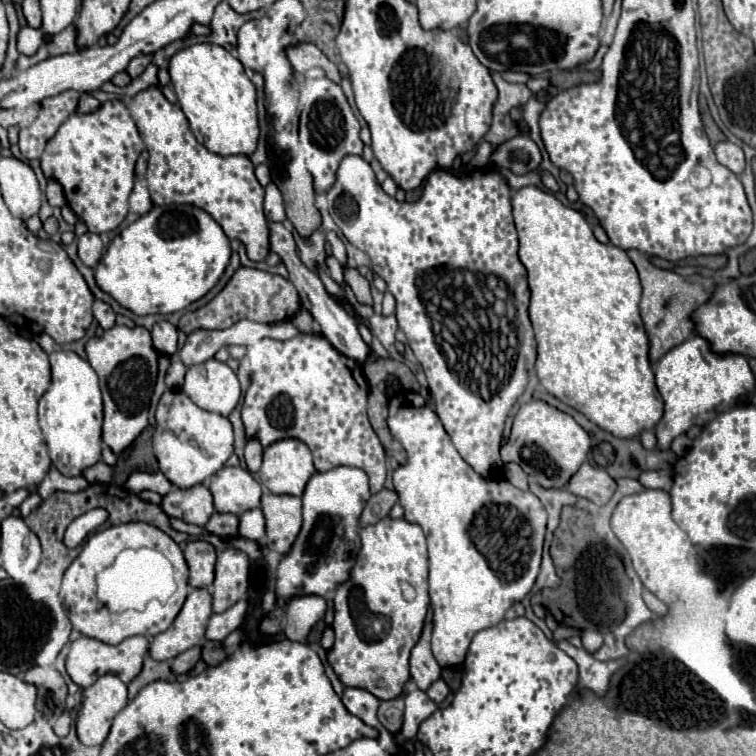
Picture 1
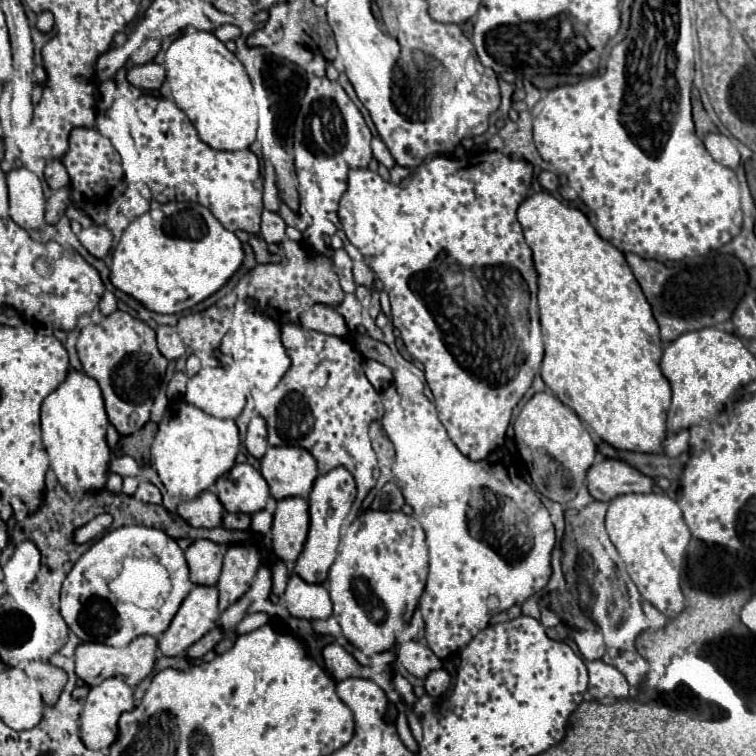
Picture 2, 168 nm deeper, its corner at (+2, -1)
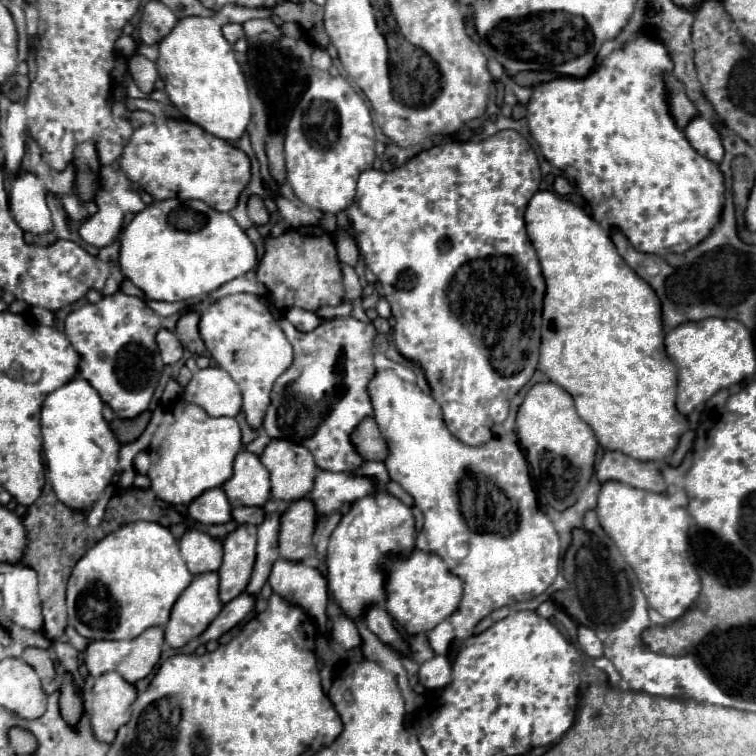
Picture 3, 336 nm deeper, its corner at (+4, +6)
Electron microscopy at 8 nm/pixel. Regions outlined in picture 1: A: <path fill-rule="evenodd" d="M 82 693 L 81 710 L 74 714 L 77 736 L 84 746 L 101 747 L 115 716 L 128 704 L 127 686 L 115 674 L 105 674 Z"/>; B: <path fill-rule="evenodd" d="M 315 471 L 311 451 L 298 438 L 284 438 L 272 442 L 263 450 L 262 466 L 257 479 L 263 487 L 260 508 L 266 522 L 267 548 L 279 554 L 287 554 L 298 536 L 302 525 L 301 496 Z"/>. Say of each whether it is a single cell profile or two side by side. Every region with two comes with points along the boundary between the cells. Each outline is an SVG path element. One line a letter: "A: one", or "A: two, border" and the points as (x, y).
A: one
B: two, border (265, 491), (286, 493), (299, 497)

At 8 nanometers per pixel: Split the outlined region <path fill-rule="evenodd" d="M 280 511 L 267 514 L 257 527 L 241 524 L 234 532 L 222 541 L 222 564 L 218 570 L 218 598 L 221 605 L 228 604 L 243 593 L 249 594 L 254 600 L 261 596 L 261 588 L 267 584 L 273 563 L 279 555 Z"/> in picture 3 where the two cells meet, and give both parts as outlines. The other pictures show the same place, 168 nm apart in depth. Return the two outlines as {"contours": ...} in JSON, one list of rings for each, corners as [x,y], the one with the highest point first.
{"contours":[[[[280,511],[267,514],[263,522],[256,527],[256,559],[246,593],[254,600],[261,596],[261,588],[267,584],[273,563],[279,555]]],[[[241,524],[222,541],[222,564],[218,570],[221,605],[246,593],[256,559],[256,527]]]]}

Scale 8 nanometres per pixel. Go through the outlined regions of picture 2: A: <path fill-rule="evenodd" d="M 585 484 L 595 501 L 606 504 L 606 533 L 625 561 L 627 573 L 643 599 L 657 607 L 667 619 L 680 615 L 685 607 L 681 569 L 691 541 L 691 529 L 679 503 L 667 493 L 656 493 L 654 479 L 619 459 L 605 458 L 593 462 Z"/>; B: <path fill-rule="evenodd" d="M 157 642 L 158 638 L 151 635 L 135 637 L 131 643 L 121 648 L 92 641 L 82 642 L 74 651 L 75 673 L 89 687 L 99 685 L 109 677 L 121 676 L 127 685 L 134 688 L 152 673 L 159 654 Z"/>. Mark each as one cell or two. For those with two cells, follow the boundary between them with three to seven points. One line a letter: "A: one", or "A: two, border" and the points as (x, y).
A: two, border (654, 489), (644, 493), (629, 492), (620, 494), (605, 503)
B: one

